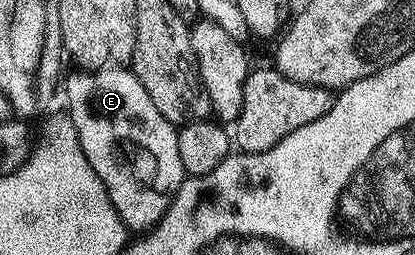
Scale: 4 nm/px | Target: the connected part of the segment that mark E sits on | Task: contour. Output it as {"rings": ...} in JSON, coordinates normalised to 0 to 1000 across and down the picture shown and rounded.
{"rings":[[[294,259],[224,278],[181,286],[161,325],[161,404],[176,490],[186,506],[186,537],[195,553],[195,584],[205,616],[214,616],[214,647],[253,725],[277,816],[296,855],[296,878],[318,910],[340,914],[381,871],[412,800],[412,773],[441,722],[446,675],[436,647],[436,600],[427,600],[424,486],[398,475],[388,459],[378,412],[349,365],[349,333],[330,318],[330,302],[311,271]]]}

